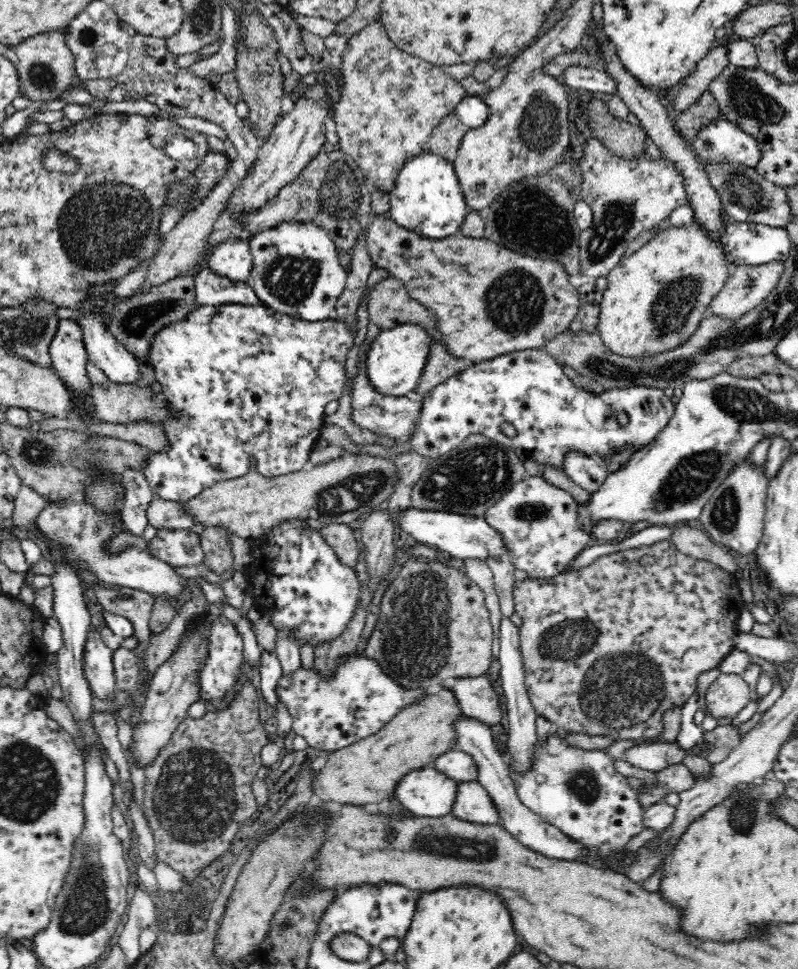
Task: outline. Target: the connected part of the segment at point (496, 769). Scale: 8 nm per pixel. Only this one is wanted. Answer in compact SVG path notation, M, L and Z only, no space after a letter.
M460 715L455 720L455 733L458 734L456 748L467 752L478 767L477 781L486 789L502 820L503 829L507 830L516 840L531 850L541 852L542 855L553 859L586 862L588 846L566 836L559 828L546 822L539 814L532 812L522 804L516 794L514 781L510 776L508 764L502 759L502 755L496 748L496 742L492 737L490 727L474 717Z

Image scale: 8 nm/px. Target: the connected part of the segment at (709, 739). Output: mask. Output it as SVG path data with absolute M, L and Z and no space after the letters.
M718 725L712 731L703 731L706 750L700 752L700 756L712 764L718 764L740 744L742 738L738 731L738 725Z

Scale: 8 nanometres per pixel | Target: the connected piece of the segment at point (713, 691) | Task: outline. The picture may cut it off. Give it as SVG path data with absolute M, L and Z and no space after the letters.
M720 672L705 692L706 711L714 718L733 718L754 698L739 674Z

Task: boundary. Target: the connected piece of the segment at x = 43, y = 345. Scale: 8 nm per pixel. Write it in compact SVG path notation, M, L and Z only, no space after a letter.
M32 297L21 305L24 306L24 314L12 322L6 349L48 368L51 366L49 346L58 330L57 306L40 297Z

